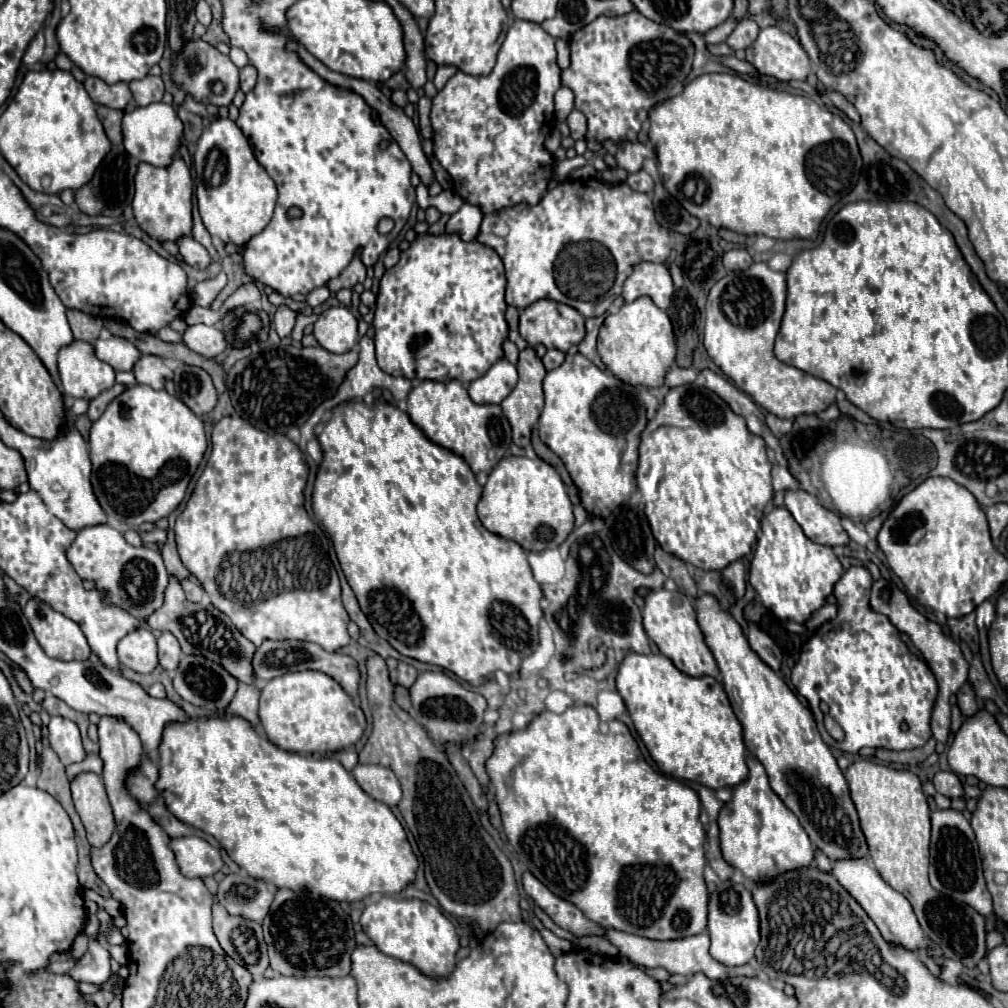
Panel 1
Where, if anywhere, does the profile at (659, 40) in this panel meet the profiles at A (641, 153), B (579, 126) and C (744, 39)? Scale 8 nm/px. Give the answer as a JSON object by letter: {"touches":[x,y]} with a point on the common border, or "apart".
{"A":{"touches":[626,141]},"B":{"touches":[585,118]},"C":"apart"}

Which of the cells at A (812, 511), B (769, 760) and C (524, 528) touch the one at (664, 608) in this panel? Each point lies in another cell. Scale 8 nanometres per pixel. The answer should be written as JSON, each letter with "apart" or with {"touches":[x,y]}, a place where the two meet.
{"A":"apart","B":{"touches":[704,638]},"C":"apart"}

